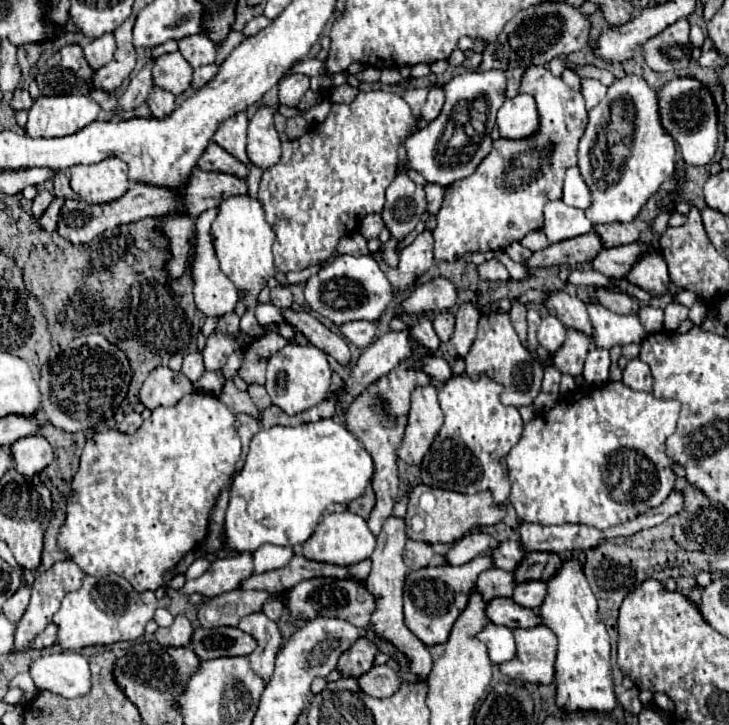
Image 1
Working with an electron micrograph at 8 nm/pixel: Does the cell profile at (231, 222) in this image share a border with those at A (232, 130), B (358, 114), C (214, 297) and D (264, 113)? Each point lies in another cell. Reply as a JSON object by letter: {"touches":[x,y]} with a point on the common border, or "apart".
{"A":"apart","B":{"touches":[273,231]},"C":{"touches":[215,254]},"D":"apart"}

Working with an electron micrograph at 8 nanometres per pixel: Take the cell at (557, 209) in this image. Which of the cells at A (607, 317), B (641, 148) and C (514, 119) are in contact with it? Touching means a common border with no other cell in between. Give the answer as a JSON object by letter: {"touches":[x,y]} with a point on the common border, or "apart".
{"A":"apart","B":{"touches":[587,217]},"C":"apart"}

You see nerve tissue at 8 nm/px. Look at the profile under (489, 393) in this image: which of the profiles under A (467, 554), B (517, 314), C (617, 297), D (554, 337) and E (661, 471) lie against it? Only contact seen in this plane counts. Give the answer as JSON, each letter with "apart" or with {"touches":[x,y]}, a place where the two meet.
{"A":"apart","B":"apart","C":"apart","D":"apart","E":{"touches":[507,464]}}

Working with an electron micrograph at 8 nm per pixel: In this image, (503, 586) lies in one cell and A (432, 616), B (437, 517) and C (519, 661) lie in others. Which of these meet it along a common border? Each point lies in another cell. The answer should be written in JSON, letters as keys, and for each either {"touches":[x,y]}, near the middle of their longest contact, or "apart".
{"A":{"touches":[479,574]},"B":"apart","C":"apart"}

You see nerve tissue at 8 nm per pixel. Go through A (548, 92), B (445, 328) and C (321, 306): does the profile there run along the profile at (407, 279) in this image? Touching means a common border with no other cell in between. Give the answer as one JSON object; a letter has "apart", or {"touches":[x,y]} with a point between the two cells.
{"A":{"touches":[432,248]},"B":"apart","C":{"touches":[387,278]}}

